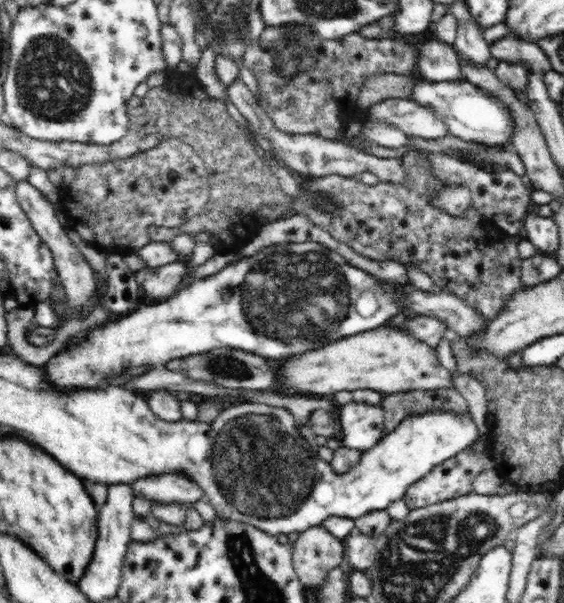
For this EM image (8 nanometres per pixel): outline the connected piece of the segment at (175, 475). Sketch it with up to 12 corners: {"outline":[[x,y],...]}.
{"outline":[[176,471],[135,480],[132,492],[151,503],[189,507],[204,494]]}

